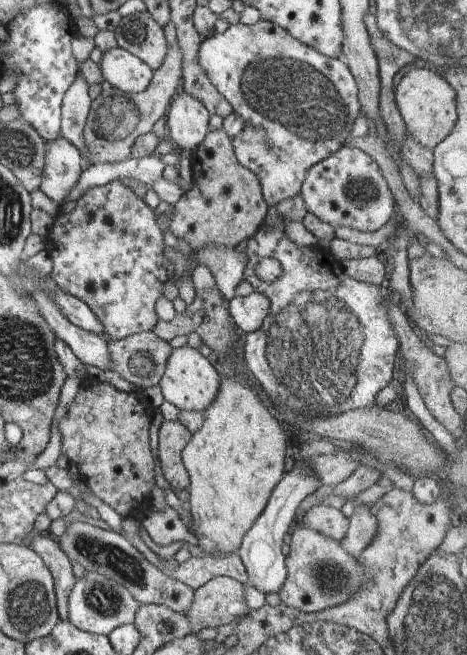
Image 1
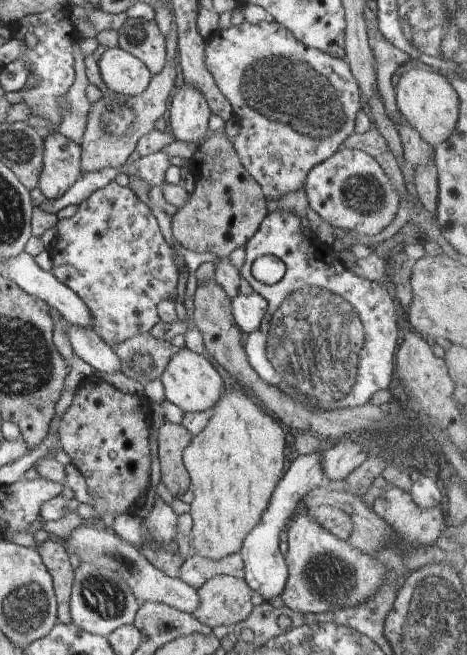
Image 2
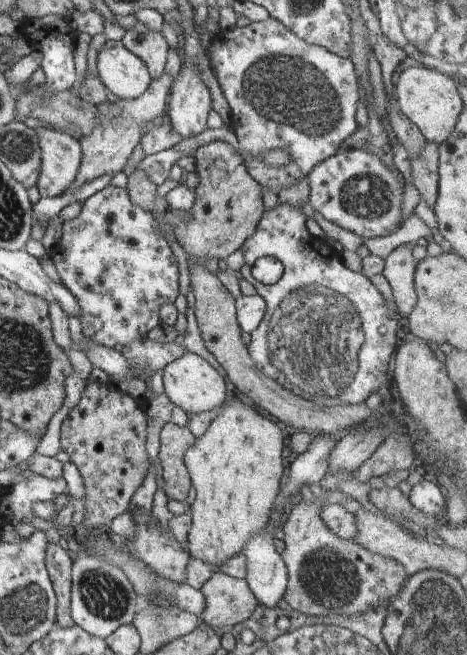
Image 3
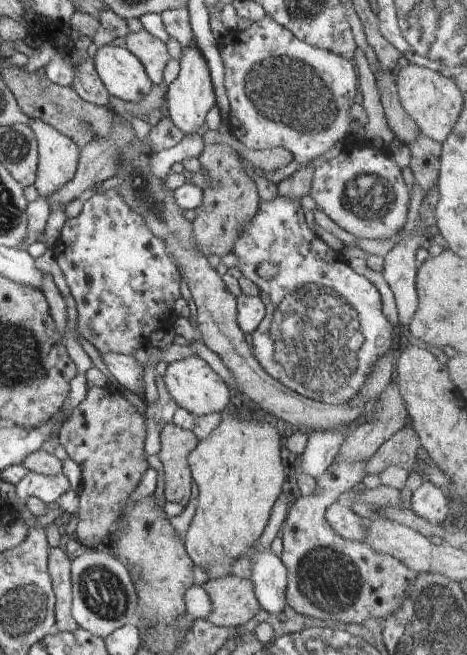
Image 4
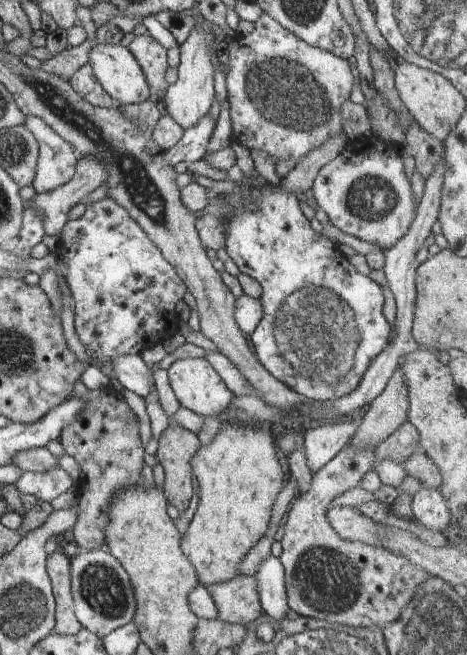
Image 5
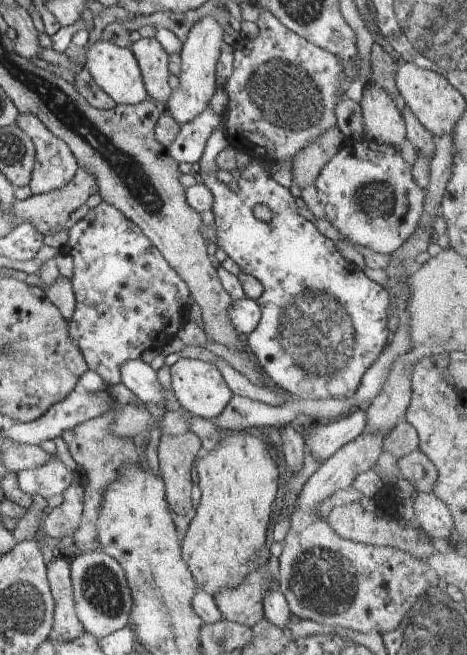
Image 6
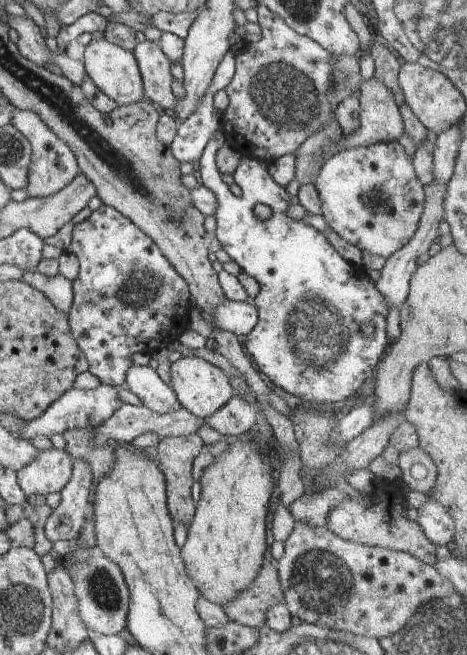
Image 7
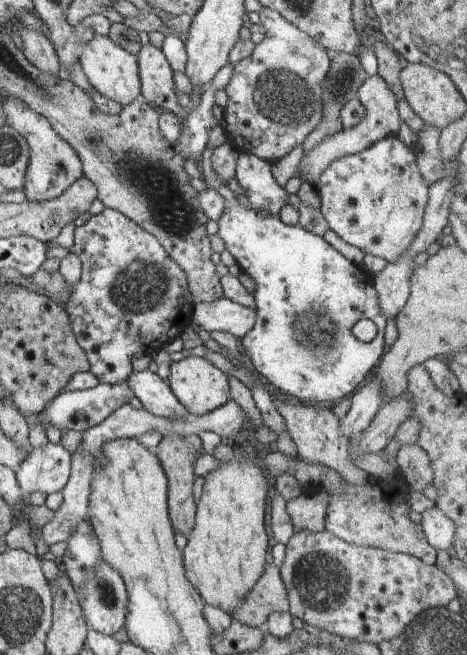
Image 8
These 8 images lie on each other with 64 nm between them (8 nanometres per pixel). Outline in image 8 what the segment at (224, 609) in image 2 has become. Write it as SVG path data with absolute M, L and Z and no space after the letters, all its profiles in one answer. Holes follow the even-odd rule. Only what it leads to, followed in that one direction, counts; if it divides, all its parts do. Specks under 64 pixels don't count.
M267 562L262 578L254 584L250 594L231 617L242 624L264 628L270 614L289 610L288 594L280 570L274 563Z

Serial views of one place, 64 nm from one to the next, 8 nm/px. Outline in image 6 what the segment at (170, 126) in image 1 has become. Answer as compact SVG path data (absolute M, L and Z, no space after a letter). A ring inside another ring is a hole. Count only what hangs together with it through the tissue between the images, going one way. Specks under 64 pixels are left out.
M214 17L200 18L188 34L183 43L179 56L181 57L181 70L178 78L180 86L170 94L164 110L173 116L180 126L190 123L197 115L200 115L209 106L209 102L218 90L215 79L215 69L221 54L223 43L227 42L222 26Z

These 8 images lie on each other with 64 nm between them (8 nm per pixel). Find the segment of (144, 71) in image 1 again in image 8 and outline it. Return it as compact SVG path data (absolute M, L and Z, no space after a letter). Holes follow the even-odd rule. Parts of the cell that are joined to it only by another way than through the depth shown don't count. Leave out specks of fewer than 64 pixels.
M98 35L84 43L79 60L91 86L102 96L107 96L124 106L134 102L141 95L137 56L116 45L107 35Z

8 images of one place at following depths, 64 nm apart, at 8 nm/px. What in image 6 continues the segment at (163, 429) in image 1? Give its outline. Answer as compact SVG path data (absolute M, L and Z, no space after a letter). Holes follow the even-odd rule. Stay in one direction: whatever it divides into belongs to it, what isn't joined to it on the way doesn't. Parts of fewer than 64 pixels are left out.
M189 430L182 434L166 432L160 438L158 459L166 501L169 508L182 518L188 518L192 509L194 484L190 473L196 456L202 452L200 438Z

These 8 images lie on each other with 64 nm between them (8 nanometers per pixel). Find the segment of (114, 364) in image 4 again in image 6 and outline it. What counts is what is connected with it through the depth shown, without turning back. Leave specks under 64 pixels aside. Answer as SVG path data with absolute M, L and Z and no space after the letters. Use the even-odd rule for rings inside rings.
M140 357L129 359L121 365L119 372L121 383L132 391L142 404L152 403L164 408L165 391L158 381L157 372L154 372L149 364Z

